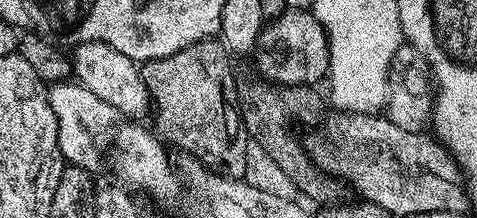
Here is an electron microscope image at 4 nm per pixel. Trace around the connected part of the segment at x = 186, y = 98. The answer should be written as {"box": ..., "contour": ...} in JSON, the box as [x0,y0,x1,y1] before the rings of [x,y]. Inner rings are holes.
{"box":[140,39,250,179],"contour":[[[209,39],[182,47],[174,55],[143,62],[140,74],[154,117],[156,113],[155,132],[165,146],[177,145],[203,168],[221,177],[240,179],[248,169],[250,138],[240,119],[238,80],[232,74],[231,60],[219,40]]]}

